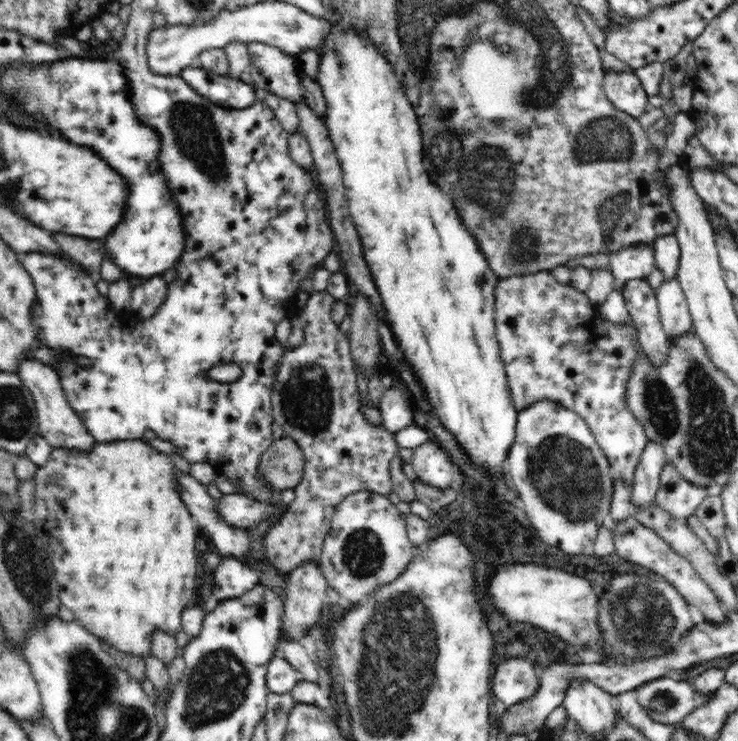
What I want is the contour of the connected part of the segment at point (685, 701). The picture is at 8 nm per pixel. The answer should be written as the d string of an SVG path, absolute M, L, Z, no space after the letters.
M660 677L646 684L639 685L637 691L637 701L648 713L648 716L654 722L666 725L675 725L677 722L684 720L695 708L701 707L706 701L714 698L714 693L701 694L688 681L676 681L668 677Z

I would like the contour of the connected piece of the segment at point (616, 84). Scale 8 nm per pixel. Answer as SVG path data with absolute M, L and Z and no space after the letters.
M606 69L603 87L614 107L634 118L638 119L650 107L649 94L644 90L636 71Z

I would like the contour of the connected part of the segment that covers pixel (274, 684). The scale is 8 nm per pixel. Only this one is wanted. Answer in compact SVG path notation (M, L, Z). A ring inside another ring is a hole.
M279 653L272 656L267 666L266 687L270 694L291 692L300 681L299 672Z

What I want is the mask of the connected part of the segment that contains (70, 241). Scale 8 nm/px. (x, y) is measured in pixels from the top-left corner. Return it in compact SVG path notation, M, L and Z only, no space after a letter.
M52 234L53 239L60 245L60 248L67 254L67 256L77 264L82 264L83 268L87 272L91 272L91 275L98 278L98 272L100 266L102 266L102 260L104 260L104 252L102 248L105 248L105 244L102 244L100 240L82 240L78 236L68 236L68 234Z

